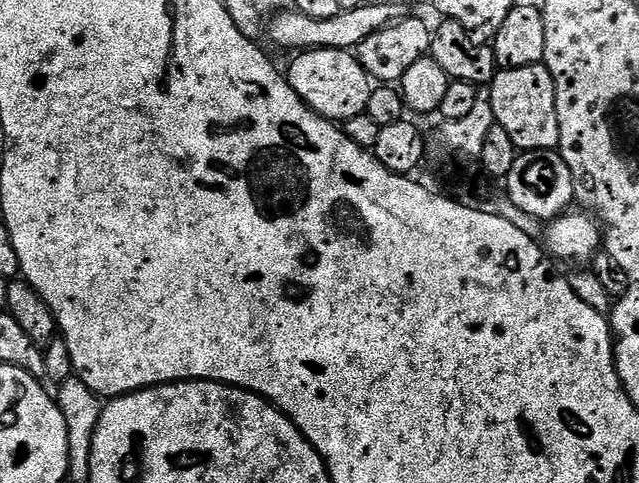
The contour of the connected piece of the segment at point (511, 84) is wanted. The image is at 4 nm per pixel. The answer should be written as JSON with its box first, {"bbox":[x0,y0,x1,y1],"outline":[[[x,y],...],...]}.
{"bbox":[489,65,558,151],"outline":[[[546,65],[499,69],[489,86],[495,124],[505,127],[505,132],[520,151],[558,150],[557,95],[553,91],[553,75],[549,75]]]}

